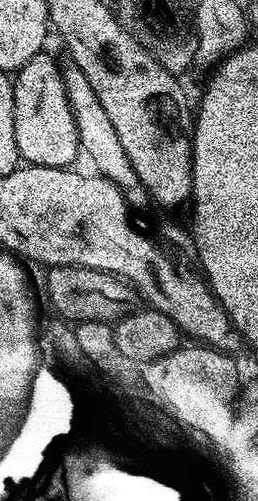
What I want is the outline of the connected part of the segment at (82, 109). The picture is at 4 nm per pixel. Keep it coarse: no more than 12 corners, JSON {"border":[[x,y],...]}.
{"border":[[83,69],[63,74],[82,152],[134,212],[151,207]]}

